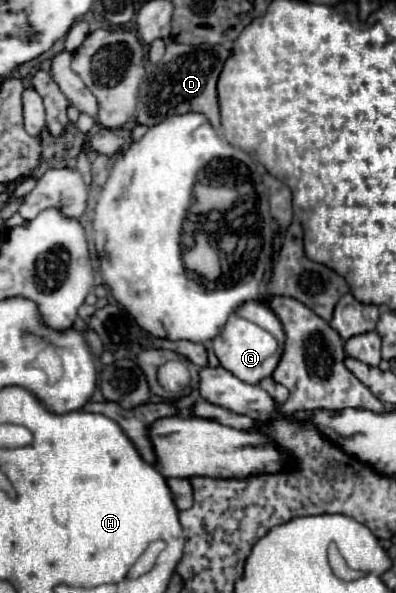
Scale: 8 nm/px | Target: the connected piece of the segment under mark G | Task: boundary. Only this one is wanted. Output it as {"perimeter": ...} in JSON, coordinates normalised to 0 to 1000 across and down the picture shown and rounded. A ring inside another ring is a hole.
{"perimeter":[[[621,509],[606,516],[566,546],[561,560],[535,573],[540,597],[556,607],[556,617],[586,627],[596,637],[626,648],[652,648],[657,641],[687,634],[697,624],[712,594],[717,594],[717,556],[692,526],[662,509]],[[667,530],[667,540],[657,536]]]}

